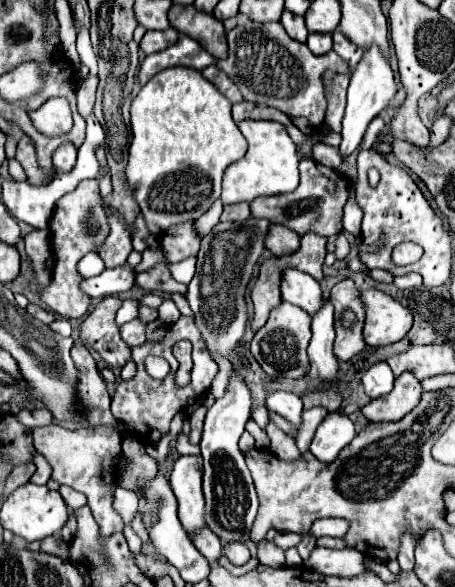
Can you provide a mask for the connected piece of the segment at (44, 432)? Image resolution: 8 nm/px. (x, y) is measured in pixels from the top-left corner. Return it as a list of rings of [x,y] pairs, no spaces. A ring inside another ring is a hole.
[[[48,424],[42,428],[32,428],[32,438],[34,438],[34,448],[40,454],[44,454],[44,458],[52,466],[52,480],[86,494],[92,516],[100,526],[100,534],[112,536],[114,532],[122,532],[124,520],[112,506],[114,486],[104,476],[104,466],[102,466],[106,458],[114,458],[118,454],[122,436],[116,430],[106,426],[96,426],[96,428],[84,426],[78,430],[68,430],[68,428],[62,428],[60,424]]]

